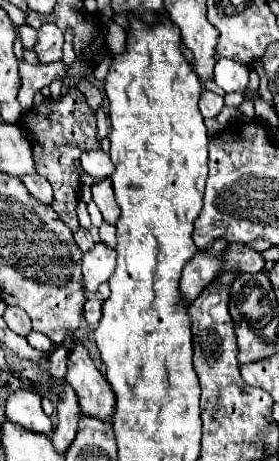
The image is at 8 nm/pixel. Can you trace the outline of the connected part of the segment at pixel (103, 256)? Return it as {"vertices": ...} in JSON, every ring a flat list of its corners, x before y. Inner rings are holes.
{"vertices":[[99,240,85,256,83,256,83,280,85,280,85,292,97,292,97,286,101,282,107,282,109,276,115,270,115,258,117,252,113,248,107,248,107,244,101,244]]}

